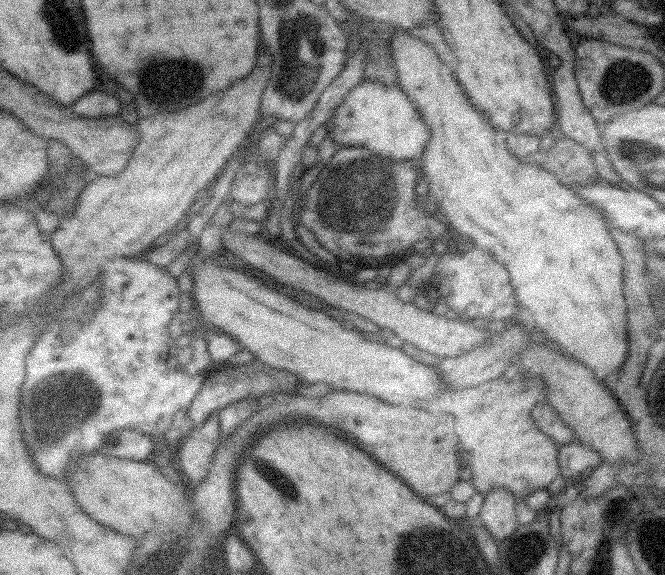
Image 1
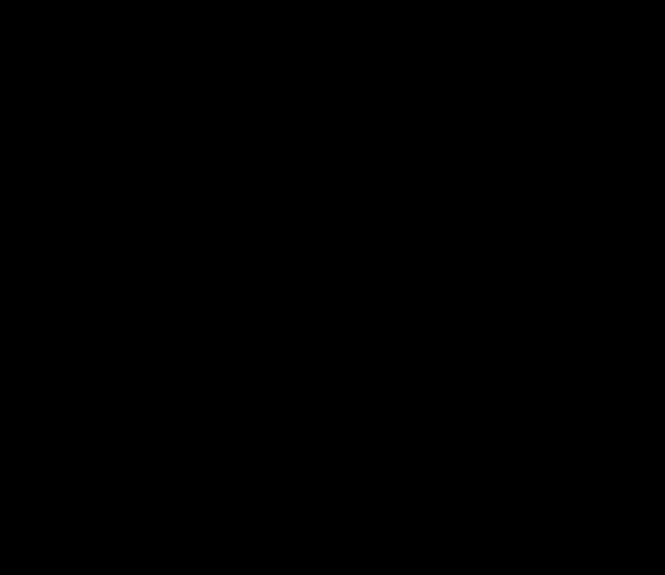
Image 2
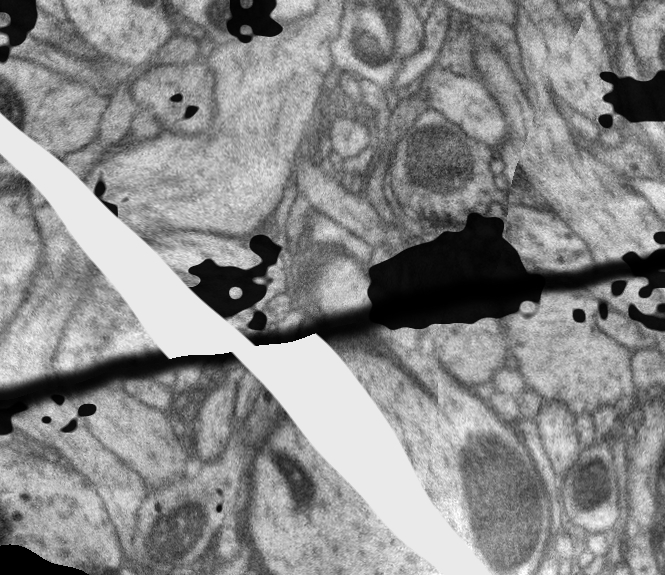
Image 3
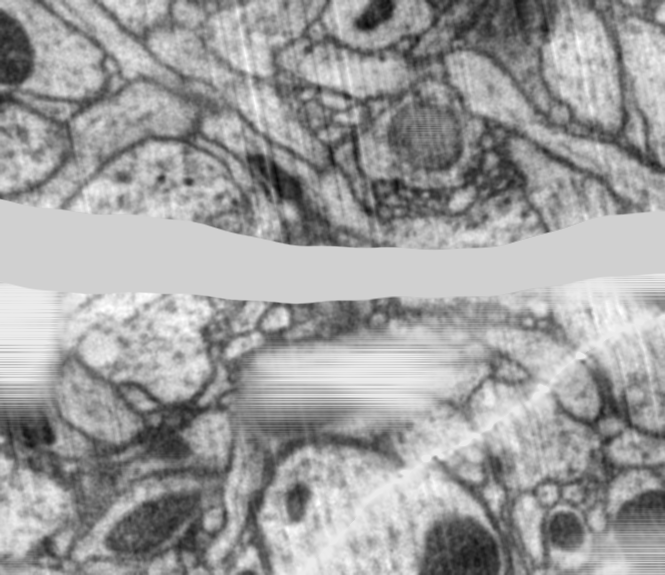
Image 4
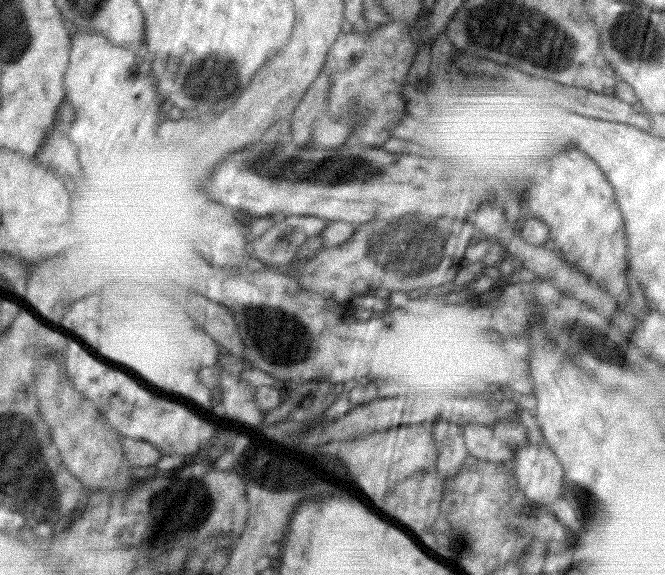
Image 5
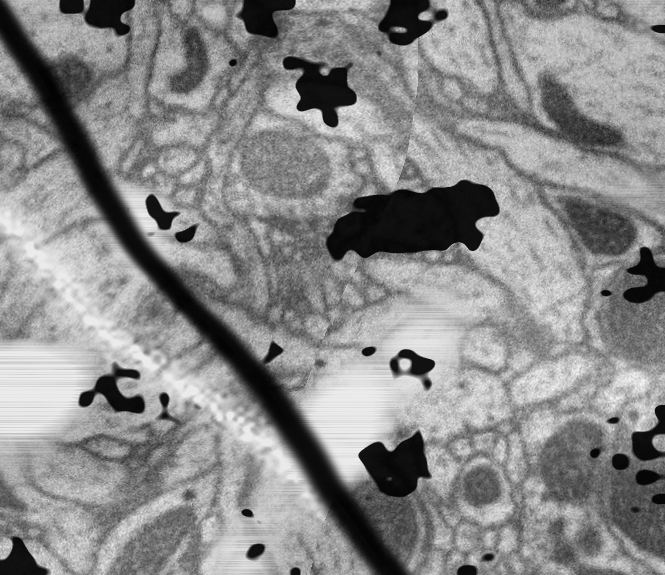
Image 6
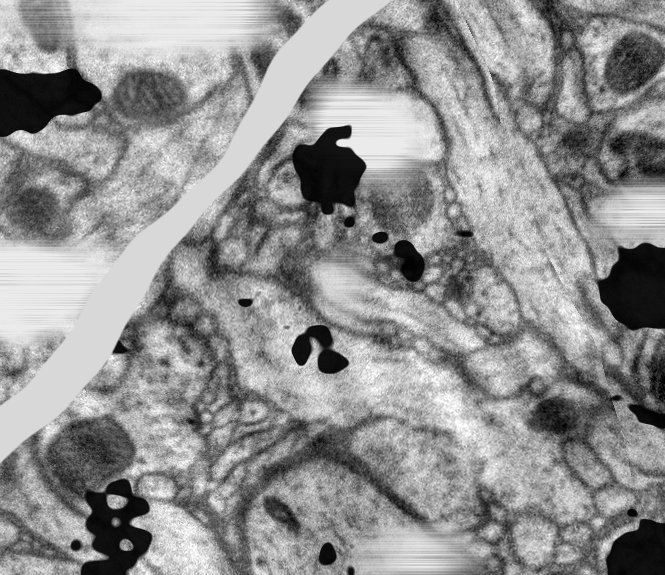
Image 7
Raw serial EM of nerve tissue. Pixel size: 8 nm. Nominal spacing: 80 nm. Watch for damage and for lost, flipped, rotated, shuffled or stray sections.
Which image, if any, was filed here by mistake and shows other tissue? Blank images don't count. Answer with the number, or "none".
none

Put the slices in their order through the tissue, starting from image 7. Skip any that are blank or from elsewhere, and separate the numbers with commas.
7, 1, 3, 6, 4, 5

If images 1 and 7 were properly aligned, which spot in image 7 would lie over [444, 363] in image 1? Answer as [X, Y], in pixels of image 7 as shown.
[454, 368]

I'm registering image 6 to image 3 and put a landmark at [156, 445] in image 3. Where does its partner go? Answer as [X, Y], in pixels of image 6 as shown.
[125, 484]

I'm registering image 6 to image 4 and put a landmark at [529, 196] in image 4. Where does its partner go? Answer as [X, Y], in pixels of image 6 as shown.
[429, 180]

